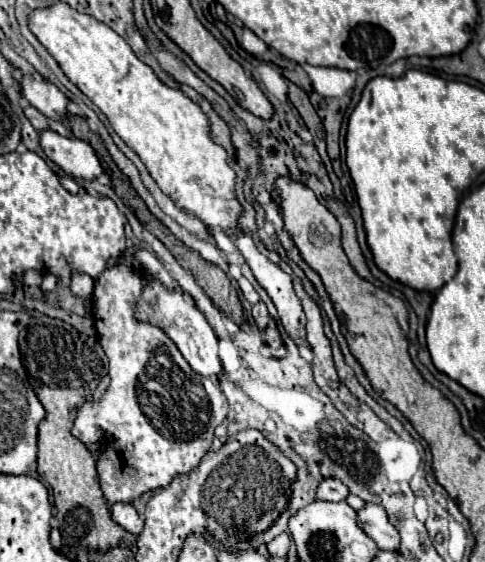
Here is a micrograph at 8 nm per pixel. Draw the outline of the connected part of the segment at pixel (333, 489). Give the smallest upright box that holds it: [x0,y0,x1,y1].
[317,479,349,501]

